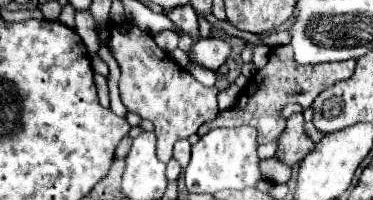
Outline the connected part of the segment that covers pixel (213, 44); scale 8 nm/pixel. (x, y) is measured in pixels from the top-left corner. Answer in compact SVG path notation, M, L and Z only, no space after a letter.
M200 38L192 46L192 62L218 70L230 56L230 44L222 38Z

